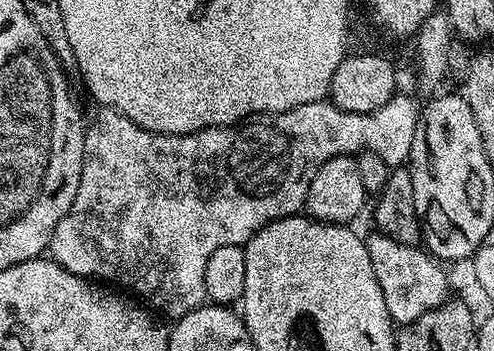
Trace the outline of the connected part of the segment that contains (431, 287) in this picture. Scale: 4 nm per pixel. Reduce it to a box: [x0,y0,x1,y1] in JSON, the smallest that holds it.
[366,232,448,324]

